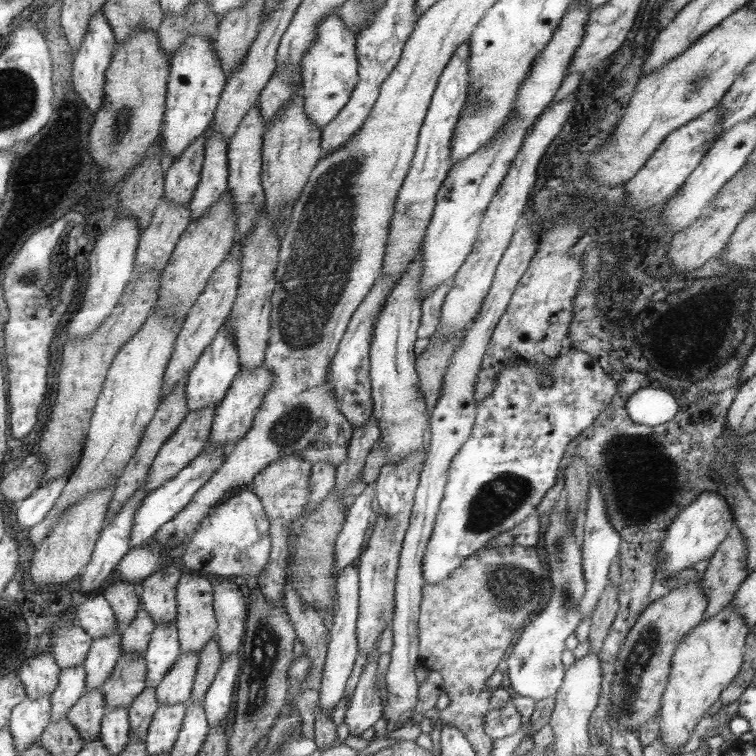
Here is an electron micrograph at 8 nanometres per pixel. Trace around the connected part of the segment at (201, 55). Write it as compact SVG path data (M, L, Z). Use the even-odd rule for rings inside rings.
M200 35L188 37L182 48L170 58L168 102L165 106L164 127L161 128L161 146L170 158L167 165L175 156L181 156L210 128L227 80L218 54L214 51L214 42Z

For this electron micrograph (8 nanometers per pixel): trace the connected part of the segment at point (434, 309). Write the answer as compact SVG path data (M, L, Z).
M454 280L438 289L434 289L421 304L421 321L417 330L419 338L429 338L437 330L441 321L441 308L445 304L446 293L454 286Z

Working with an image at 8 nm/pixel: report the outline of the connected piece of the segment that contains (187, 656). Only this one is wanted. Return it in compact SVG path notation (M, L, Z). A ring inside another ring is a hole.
M182 652L179 655L176 664L163 676L162 682L155 688L159 705L188 702L198 663L198 652Z

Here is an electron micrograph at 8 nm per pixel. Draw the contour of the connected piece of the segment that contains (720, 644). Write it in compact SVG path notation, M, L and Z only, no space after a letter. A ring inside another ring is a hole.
M729 604L718 615L698 623L683 642L676 647L672 659L669 684L661 696L661 720L659 739L665 744L667 750L679 750L683 744L690 740L696 725L703 716L710 716L714 708L718 708L718 700L722 698L725 688L737 678L744 663L745 638L752 630L746 625L744 617L738 615L736 607Z

